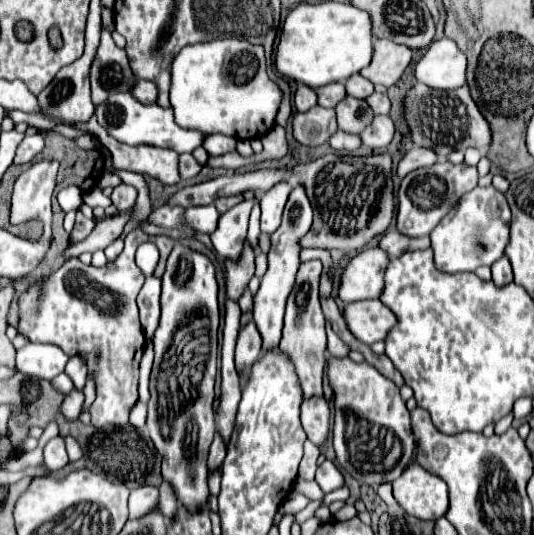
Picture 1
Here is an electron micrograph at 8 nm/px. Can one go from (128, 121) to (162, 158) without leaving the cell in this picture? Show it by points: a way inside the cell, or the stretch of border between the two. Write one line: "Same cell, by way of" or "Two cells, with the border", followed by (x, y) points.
Two cells, with the border (94, 116), (97, 122), (114, 139), (126, 145), (161, 147), (180, 154)

